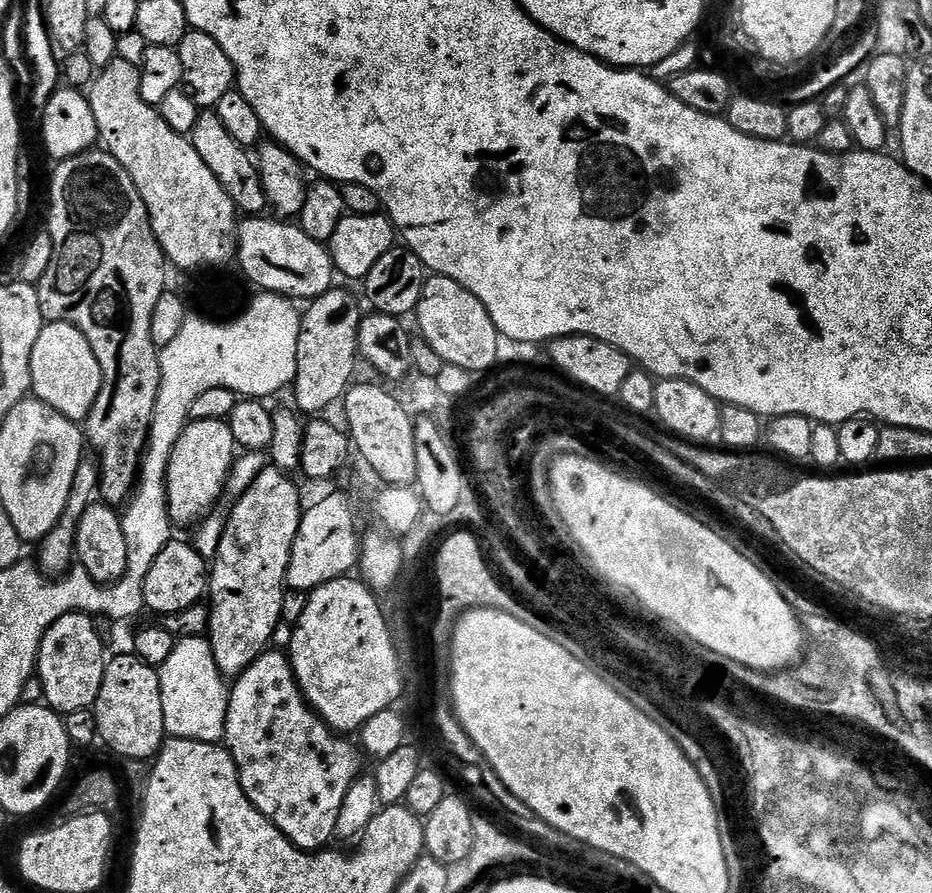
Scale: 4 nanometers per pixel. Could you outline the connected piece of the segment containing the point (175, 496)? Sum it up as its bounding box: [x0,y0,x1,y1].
[166,420,237,525]

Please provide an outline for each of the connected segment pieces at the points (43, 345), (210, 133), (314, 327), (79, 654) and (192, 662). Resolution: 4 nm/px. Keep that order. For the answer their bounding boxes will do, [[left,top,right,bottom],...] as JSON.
[[30,323,102,422],[190,110,268,214],[295,286,361,414],[35,612,105,714],[158,636,230,744]]

